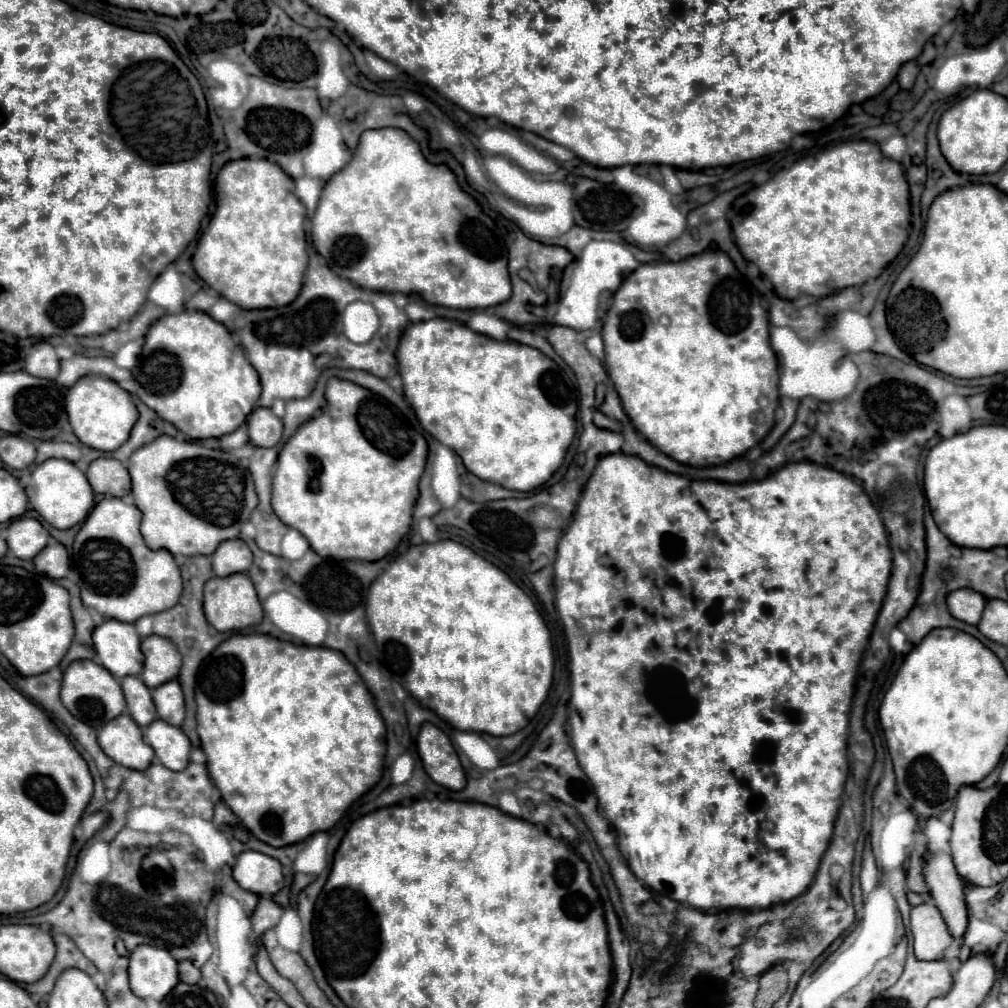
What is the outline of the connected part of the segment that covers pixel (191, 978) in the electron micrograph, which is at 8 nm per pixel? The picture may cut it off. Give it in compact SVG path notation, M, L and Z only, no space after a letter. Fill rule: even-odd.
M180 961L178 963L178 971L180 971L180 981L188 983L188 985L196 985L200 981L200 969L194 967L190 961Z

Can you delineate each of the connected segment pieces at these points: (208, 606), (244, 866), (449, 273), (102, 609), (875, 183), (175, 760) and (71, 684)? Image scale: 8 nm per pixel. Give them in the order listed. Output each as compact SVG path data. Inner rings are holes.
M236 573L224 579L212 577L204 585L204 615L208 623L218 631L244 631L248 627L262 623L262 605L248 575Z
M244 851L234 863L234 881L254 895L276 895L284 887L284 875L280 861L258 853Z
M322 115L320 117L320 121L316 123L316 127L312 129L312 143L310 143L310 153L306 155L306 159L304 159L304 167L308 169L306 171L306 175L310 177L300 177L300 179L296 179L296 197L302 201L302 205L306 207L306 218L308 219L312 217L310 215L310 210L314 211L316 209L316 213L314 213L314 217L312 217L312 241L314 241L314 247L318 249L318 253L326 259L326 263L330 265L330 269L336 273L336 275L340 275L342 279L348 279L348 281L352 281L352 283L356 283L356 285L360 285L360 287L364 287L364 289L374 289L374 291L386 291L386 293L404 293L404 295L410 295L410 293L416 293L416 295L420 295L424 301L428 301L428 303L432 303L432 305L444 305L444 307L452 307L452 309L484 309L484 307L492 307L492 305L498 305L498 303L502 303L502 301L506 301L508 297L510 297L510 293L512 293L512 287L510 287L510 277L508 277L508 251L506 251L506 247L504 247L504 243L500 241L500 237L494 233L494 221L488 217L488 215L484 215L482 213L482 209L478 207L478 203L470 197L470 195L466 195L460 187L458 187L458 183L456 183L456 175L448 169L448 167L444 167L444 165L430 165L426 159L424 159L424 155L420 153L420 147L418 147L418 143L416 141L412 141L410 137L408 137L408 133L406 131L400 131L400 129L392 129L392 127L386 127L386 129L370 129L370 131L364 131L362 133L362 137L360 137L360 143L358 143L358 149L354 151L354 157L352 157L352 151L346 147L346 143L344 143L344 139L342 139L342 133L340 133L340 129L338 129L338 125L334 123L334 119L332 117L328 117L328 115ZM316 169L342 169L342 171L338 171L336 175L332 175L330 177L330 181L326 183L326 187L324 187L324 191L322 191L322 185L316 181L318 179L318 173L316 173Z
M102 499L82 529L78 531L72 547L72 567L80 575L80 595L86 607L94 607L100 615L112 617L124 623L134 623L142 615L152 615L174 607L182 595L180 569L168 551L152 551L146 547L140 535L140 511L134 505L126 505L122 499Z
M864 139L847 141L827 147L814 155L808 155L808 157L796 161L792 167L778 171L764 185L755 186L739 196L734 202L734 209L743 209L747 214L747 217L732 217L730 219L734 241L740 249L740 253L744 255L746 261L756 263L758 269L762 271L762 275L766 279L770 279L770 283L774 285L776 295L782 297L782 299L788 299L788 301L794 301L800 295L810 295L810 297L834 295L834 293L838 293L846 287L864 285L868 279L878 277L884 271L884 268L892 262L892 259L902 251L902 247L908 239L908 227L910 227L910 193L908 193L908 183L906 183L906 177L904 177L904 171L900 167L900 163L884 159L880 149L876 147L876 143L870 143L870 141Z
M156 719L142 729L144 741L154 749L160 763L172 771L182 771L190 761L190 741L180 727Z
M74 661L68 665L68 669L64 671L64 679L62 679L60 699L62 699L64 707L76 719L84 721L86 725L90 725L94 729L104 727L108 721L118 717L126 707L118 679L112 677L102 665L98 665L94 661Z

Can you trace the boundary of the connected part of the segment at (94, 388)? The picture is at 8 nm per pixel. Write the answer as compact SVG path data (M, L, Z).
M86 375L66 391L66 413L74 435L84 445L108 453L116 451L120 445L126 443L138 419L138 411L136 405L132 403L130 393L118 387L112 379L100 375Z

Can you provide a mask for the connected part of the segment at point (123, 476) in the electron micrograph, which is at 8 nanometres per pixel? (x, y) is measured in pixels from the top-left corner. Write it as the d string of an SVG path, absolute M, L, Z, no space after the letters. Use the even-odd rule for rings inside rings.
M100 457L90 463L86 477L94 489L94 493L108 497L126 497L130 493L130 475L128 469L116 461Z

